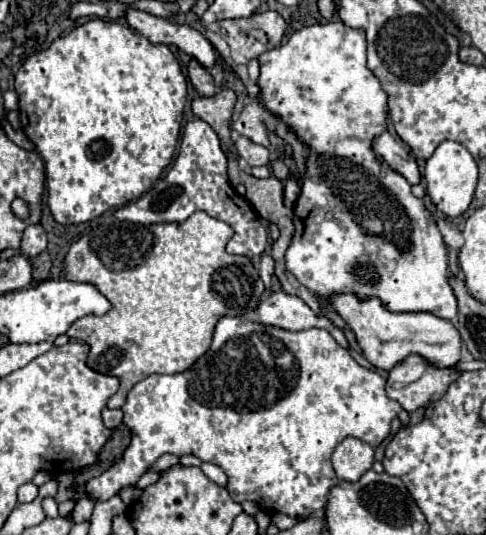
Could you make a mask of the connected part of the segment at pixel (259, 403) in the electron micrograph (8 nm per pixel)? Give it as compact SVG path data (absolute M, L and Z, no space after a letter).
M222 317L216 325L212 347L192 369L178 375L150 375L134 385L122 407L124 423L132 431L130 447L116 465L88 483L74 487L74 491L82 493L82 497L92 503L108 501L122 487L136 485L160 455L196 455L198 459L224 469L228 475L226 489L236 503L254 501L260 507L290 517L312 515L324 509L328 491L338 483L330 463L336 445L346 437L358 437L378 447L388 437L390 423L402 407L386 395L384 383L386 379L378 371L358 365L326 329L286 331L272 325L252 323L244 317Z

